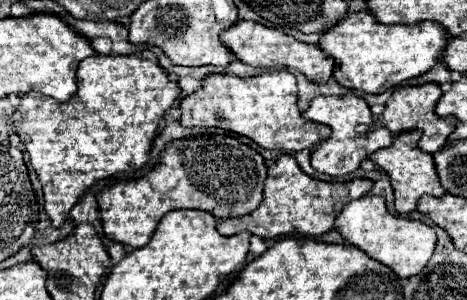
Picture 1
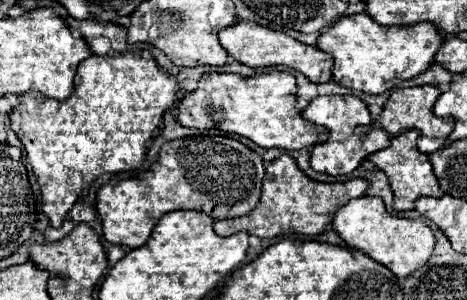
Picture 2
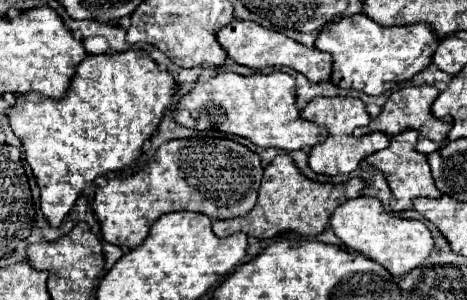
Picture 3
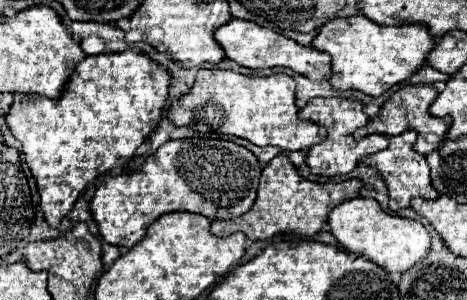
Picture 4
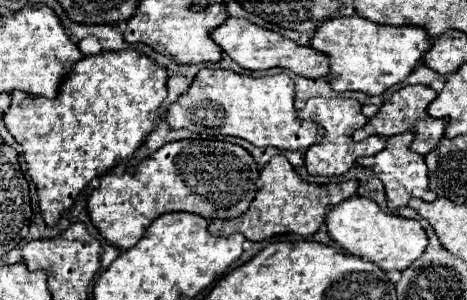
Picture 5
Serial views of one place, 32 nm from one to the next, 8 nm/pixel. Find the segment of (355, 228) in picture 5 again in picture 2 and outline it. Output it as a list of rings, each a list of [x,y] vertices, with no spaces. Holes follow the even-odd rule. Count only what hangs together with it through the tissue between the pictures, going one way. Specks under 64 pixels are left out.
[[[360,196],[350,200],[332,218],[332,228],[346,242],[346,246],[364,252],[372,260],[384,264],[392,274],[404,278],[428,262],[434,248],[434,234],[422,220],[398,218],[386,212],[384,202],[374,196]]]

